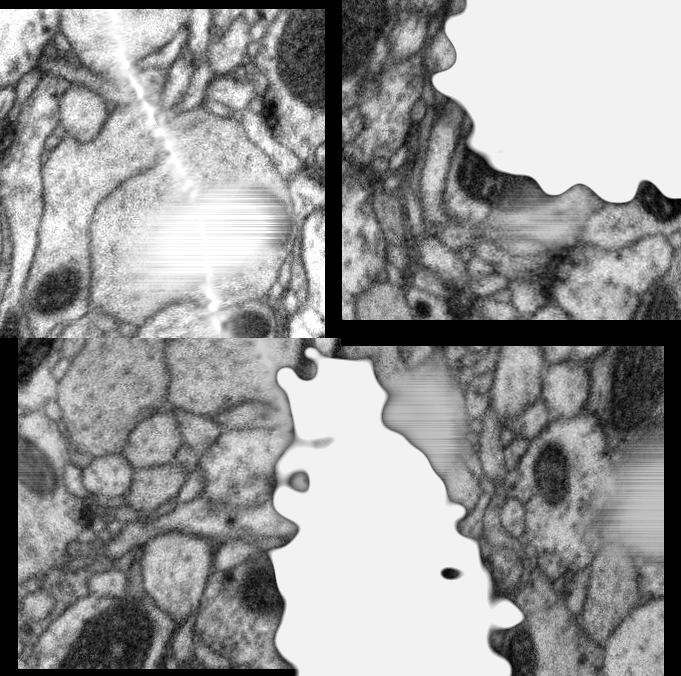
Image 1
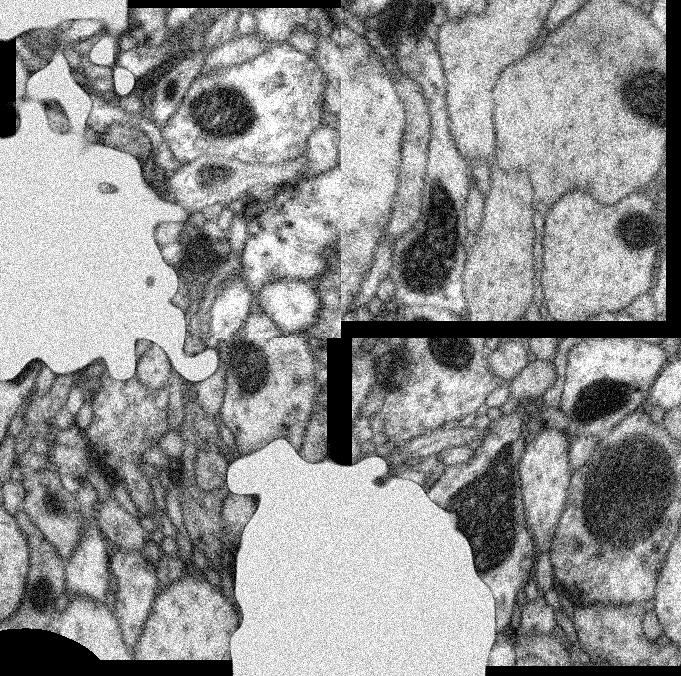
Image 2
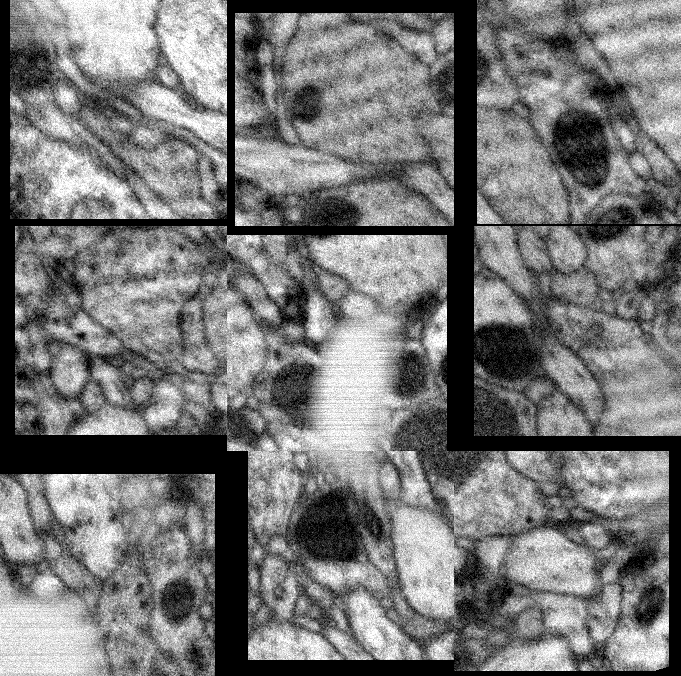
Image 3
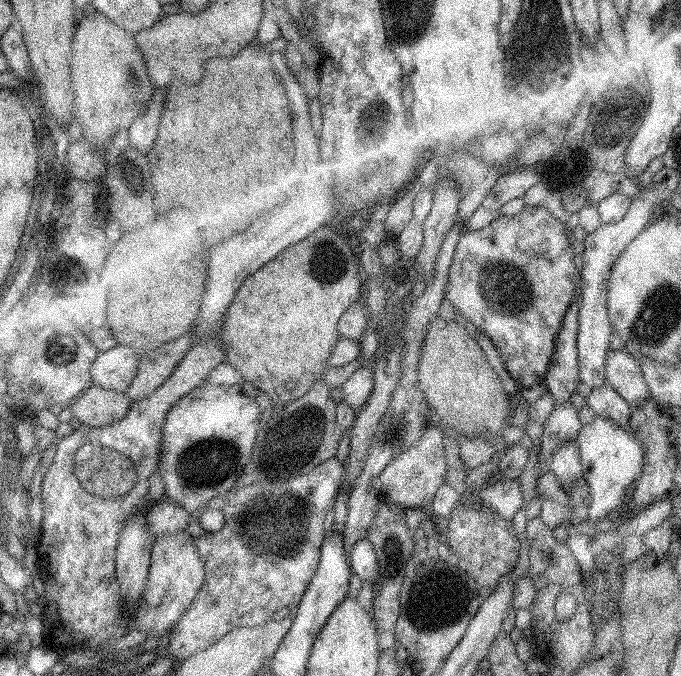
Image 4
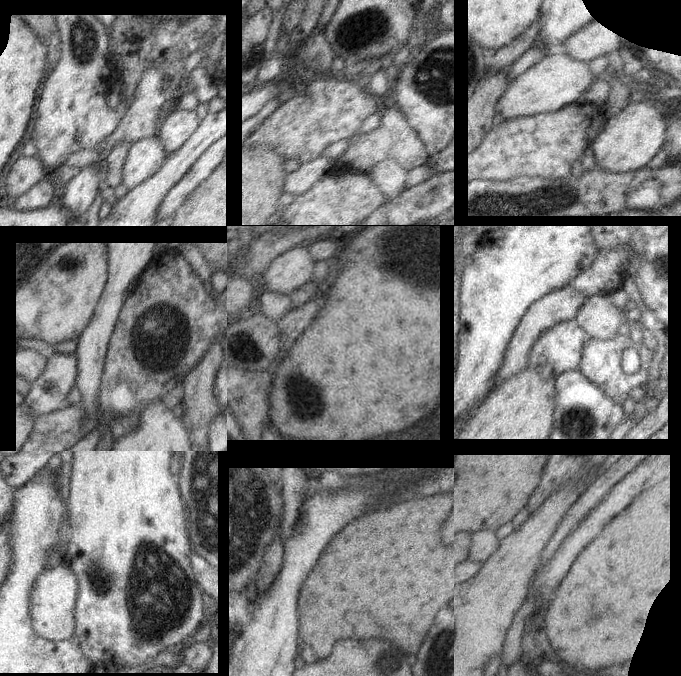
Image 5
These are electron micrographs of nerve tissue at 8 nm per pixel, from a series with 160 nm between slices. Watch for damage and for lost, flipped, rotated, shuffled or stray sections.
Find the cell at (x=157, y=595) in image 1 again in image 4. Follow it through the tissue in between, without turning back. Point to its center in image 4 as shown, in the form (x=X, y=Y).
(x=175, y=578)

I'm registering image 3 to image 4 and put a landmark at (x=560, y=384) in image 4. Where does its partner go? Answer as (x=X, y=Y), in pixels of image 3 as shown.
(x=140, y=375)

